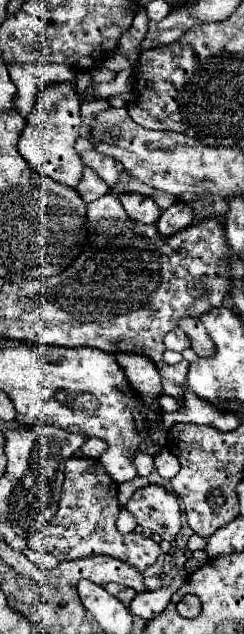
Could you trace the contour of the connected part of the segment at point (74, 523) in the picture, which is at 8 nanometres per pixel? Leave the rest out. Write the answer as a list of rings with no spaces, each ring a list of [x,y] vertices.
[[[72,456],[66,462],[64,490],[62,490],[56,518],[52,518],[52,522],[46,528],[30,534],[28,548],[38,552],[50,552],[58,558],[58,562],[104,554],[128,562],[138,572],[144,572],[148,566],[156,562],[160,554],[160,546],[150,538],[142,538],[140,534],[134,532],[120,534],[116,530],[116,520],[118,520],[116,492],[118,492],[118,484],[106,474],[104,466],[98,460]]]

